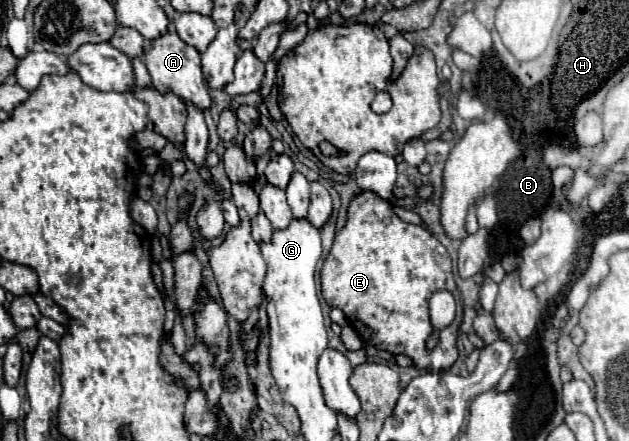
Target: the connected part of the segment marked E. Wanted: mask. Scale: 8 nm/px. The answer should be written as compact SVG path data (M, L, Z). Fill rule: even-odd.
M363 190L351 200L349 210L347 210L347 222L343 230L337 232L331 252L325 258L323 268L321 268L321 292L323 292L323 298L329 302L329 306L343 310L343 314L347 316L347 322L359 332L365 344L387 350L391 354L405 354L413 358L417 368L427 368L427 370L449 370L453 362L457 360L457 332L459 332L459 324L463 318L463 302L461 302L461 294L453 278L449 252L423 226L403 222L393 212L391 204L383 200L381 196L377 196L375 192ZM439 290L449 290L455 296L457 318L451 326L441 330L441 340L437 348L427 352L425 342L433 330L429 322L427 302Z

